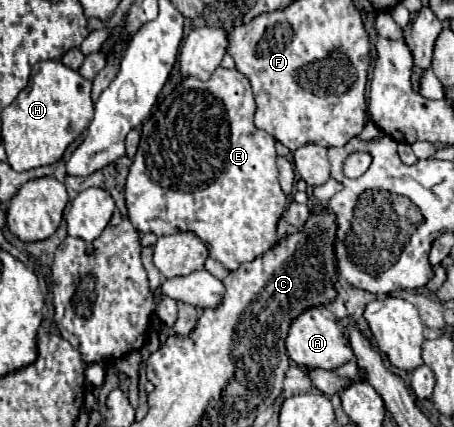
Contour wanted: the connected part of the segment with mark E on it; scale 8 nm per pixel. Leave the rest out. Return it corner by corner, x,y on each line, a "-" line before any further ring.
218,67
208,81
188,77
152,117
152,123
148,119
142,125
142,139
126,179
132,225
140,233
194,233
208,245
210,257
230,271
272,249
286,195
278,185
276,141
254,125
248,77
224,67

